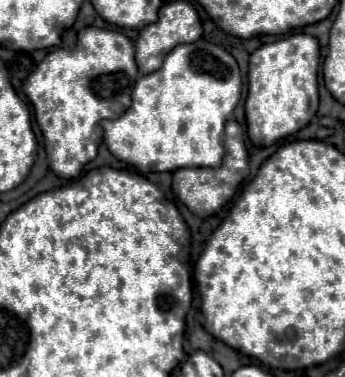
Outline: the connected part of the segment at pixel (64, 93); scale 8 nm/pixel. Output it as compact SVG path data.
M86 27L78 33L78 41L72 49L54 49L50 51L36 71L24 81L22 89L30 103L34 105L36 123L44 135L44 147L48 147L50 169L62 179L76 179L82 173L82 167L94 161L98 145L102 143L102 121L116 119L130 105L130 91L138 79L138 67L134 61L132 41L112 29Z

